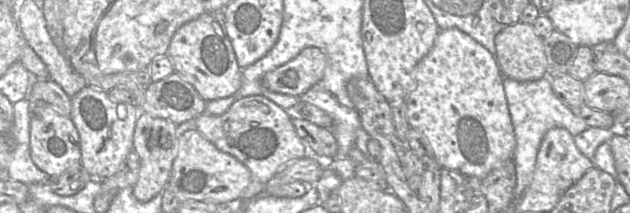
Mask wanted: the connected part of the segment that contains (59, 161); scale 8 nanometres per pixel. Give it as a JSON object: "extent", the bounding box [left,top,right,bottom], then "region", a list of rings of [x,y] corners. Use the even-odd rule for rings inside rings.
{"extent":[30,106,81,176],"region":[[[34,106],[30,125],[30,155],[35,165],[50,176],[58,176],[81,164],[80,137],[71,117],[50,106]]]}

